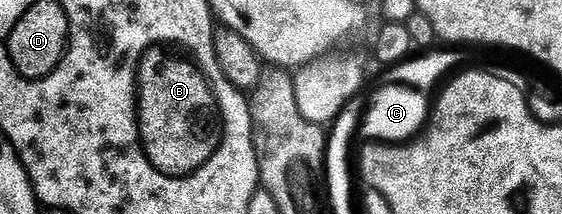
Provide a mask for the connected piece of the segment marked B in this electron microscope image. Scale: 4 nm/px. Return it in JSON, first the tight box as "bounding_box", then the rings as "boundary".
{"bounding_box":[138,46,217,176],"boundary":[[[157,46],[144,53],[140,58],[138,65],[138,123],[140,125],[140,143],[144,146],[144,153],[147,154],[149,162],[151,162],[158,171],[167,176],[190,176],[193,172],[197,172],[202,166],[206,166],[206,162],[210,162],[210,158],[216,153],[217,141],[215,139],[208,140],[208,136],[204,132],[200,132],[204,128],[204,123],[208,120],[208,111],[217,107],[216,97],[214,95],[213,85],[207,76],[191,59],[179,60],[176,56],[171,56],[168,52],[163,52],[163,47]]]}

